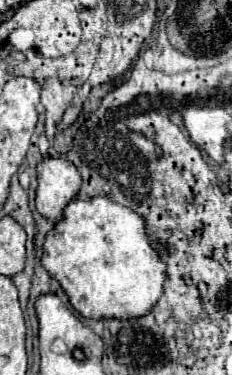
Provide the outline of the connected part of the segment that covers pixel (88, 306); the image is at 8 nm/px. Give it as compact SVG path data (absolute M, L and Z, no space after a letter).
M106 196L74 198L64 208L64 218L56 222L56 226L46 234L42 264L46 272L60 282L70 304L84 318L144 316L152 310L152 306L162 294L164 262L158 258L158 252L150 248L146 232L144 232L144 222L134 210L124 208Z

